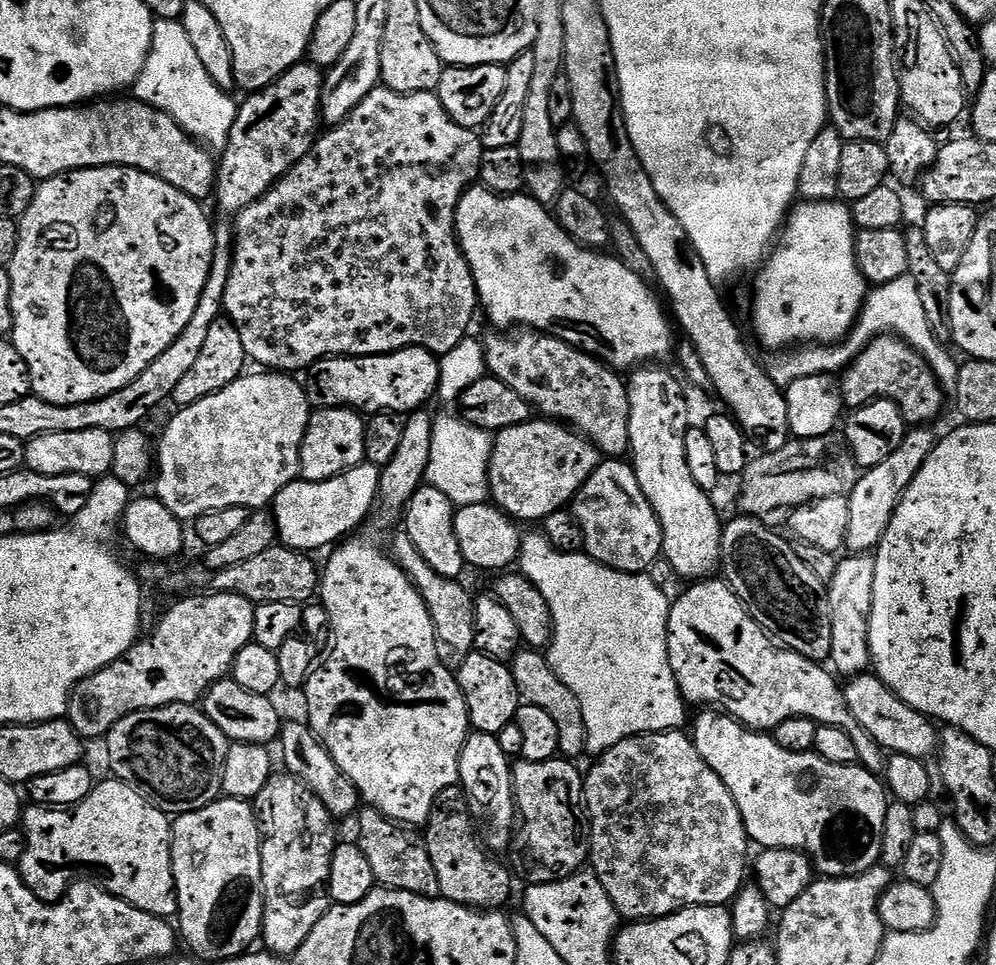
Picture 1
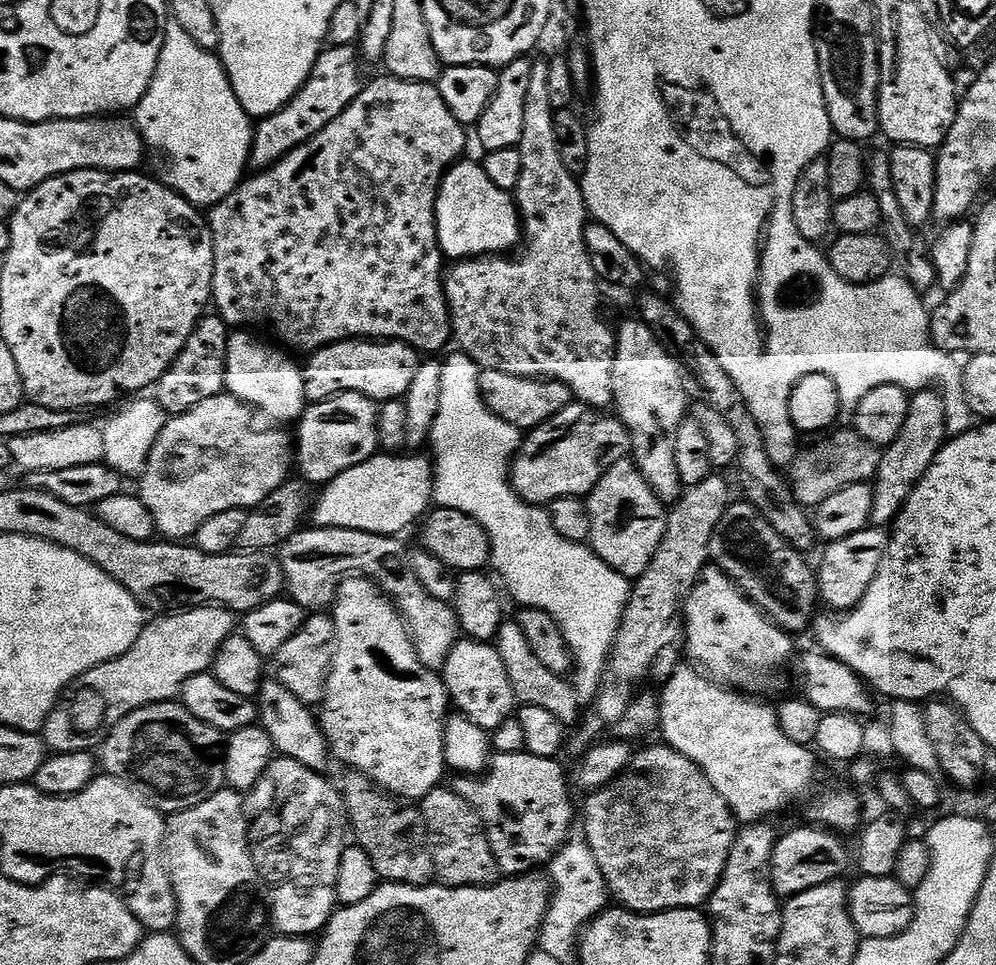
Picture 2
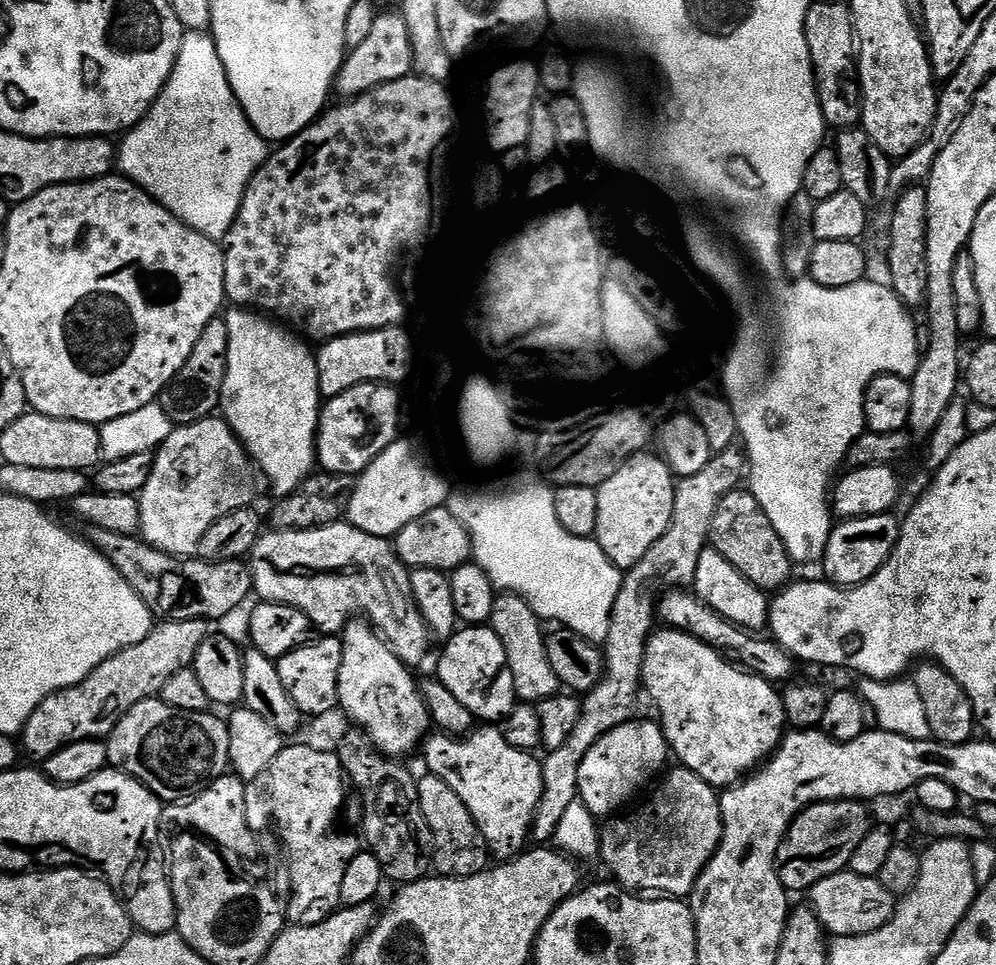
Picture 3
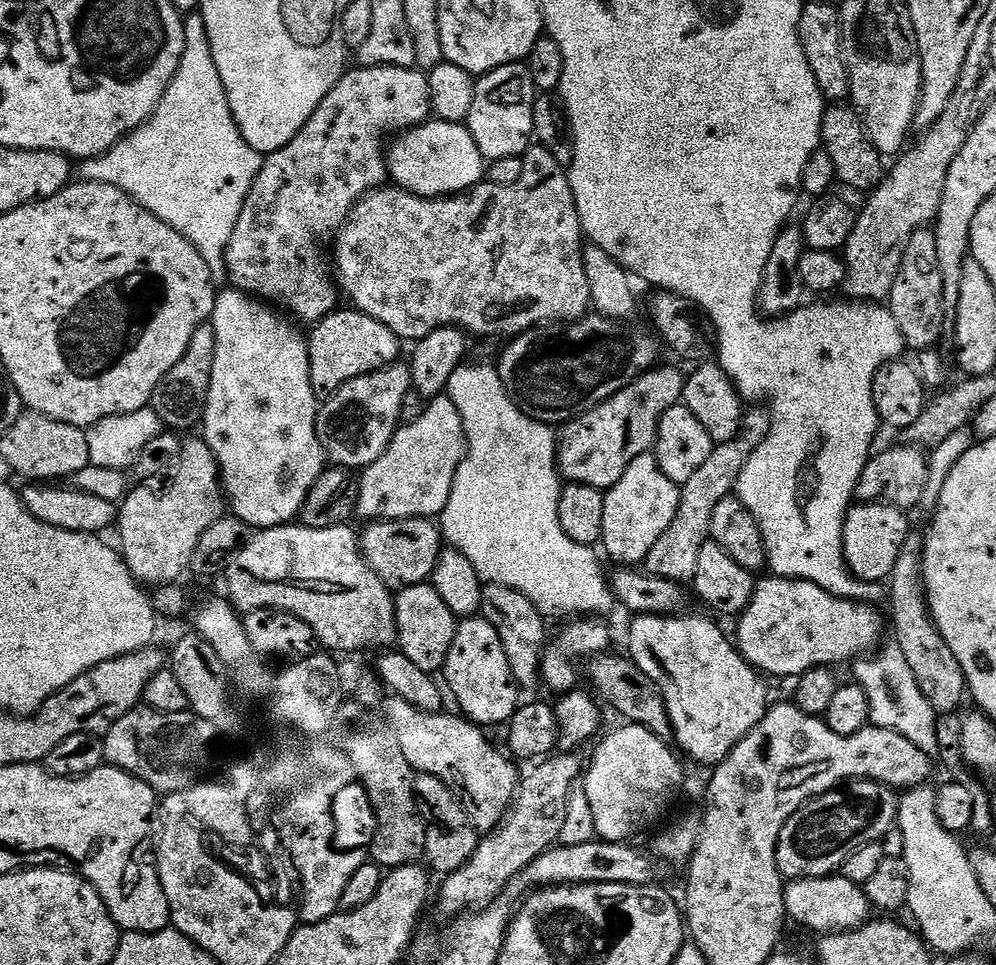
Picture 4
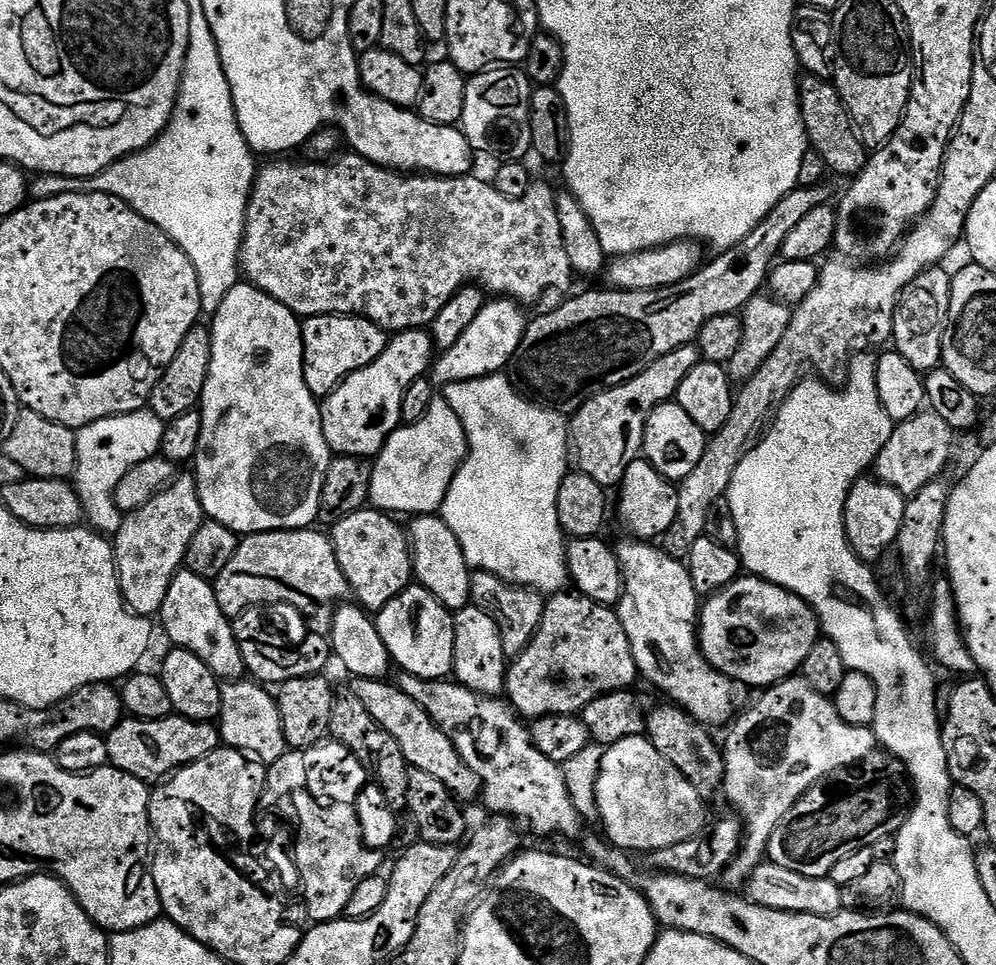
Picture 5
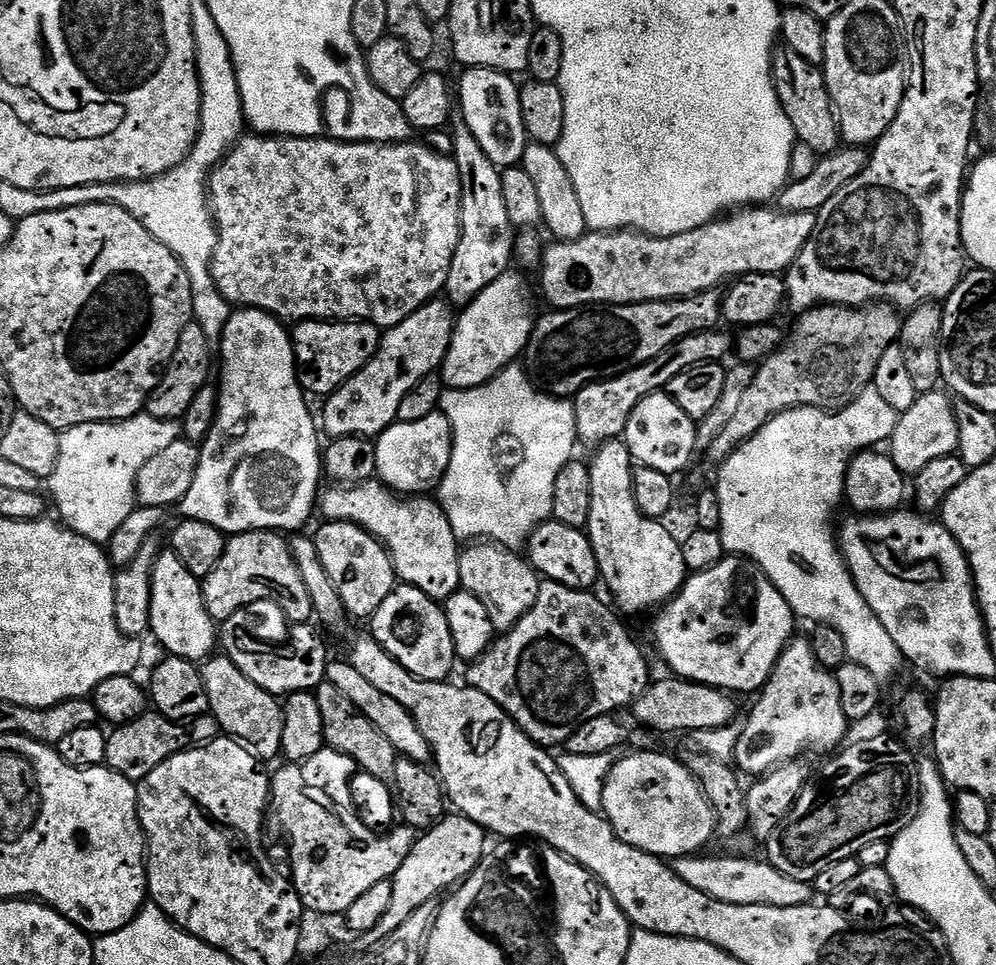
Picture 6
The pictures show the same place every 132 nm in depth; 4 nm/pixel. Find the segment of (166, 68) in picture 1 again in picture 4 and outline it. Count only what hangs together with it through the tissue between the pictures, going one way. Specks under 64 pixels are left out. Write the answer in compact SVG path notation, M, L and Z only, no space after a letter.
M192 14L184 20L184 53L180 59L180 65L162 98L162 102L158 102L156 113L142 126L138 126L133 132L129 132L128 135L120 139L109 152L103 152L101 156L92 156L89 160L79 161L75 165L74 172L83 183L109 184L118 190L122 190L129 198L139 202L146 210L150 210L150 214L154 214L162 222L166 222L171 228L178 230L178 234L185 236L196 247L198 254L202 254L202 258L206 258L206 266L210 266L213 277L220 278L225 275L224 251L230 242L230 234L234 234L234 222L238 222L238 214L242 214L246 194L250 194L250 186L263 164L264 156L254 151L246 142L246 138L242 138L240 127L236 124L234 114L230 110L226 86L222 86L222 74L218 74L218 66L212 57L212 47L204 29L204 17L199 14Z

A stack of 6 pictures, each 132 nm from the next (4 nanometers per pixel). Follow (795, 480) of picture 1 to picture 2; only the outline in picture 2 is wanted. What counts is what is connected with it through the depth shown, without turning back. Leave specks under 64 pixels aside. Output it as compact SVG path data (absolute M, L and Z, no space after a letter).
M854 430L835 432L825 435L821 444L814 445L805 456L803 453L795 461L796 481L793 479L790 487L796 501L803 504L805 509L815 510L819 504L826 502L826 498L838 494L838 490L846 490L846 486L875 481L880 469L881 445L866 442L866 438Z

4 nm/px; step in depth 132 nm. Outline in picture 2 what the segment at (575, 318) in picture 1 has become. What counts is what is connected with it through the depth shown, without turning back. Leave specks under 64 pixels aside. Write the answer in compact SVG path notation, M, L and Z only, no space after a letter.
M461 159L452 165L449 172L445 172L436 199L438 242L445 257L452 262L508 254L522 240L520 210L513 193L498 190L498 186L490 182L483 163L476 161L475 164L468 159Z

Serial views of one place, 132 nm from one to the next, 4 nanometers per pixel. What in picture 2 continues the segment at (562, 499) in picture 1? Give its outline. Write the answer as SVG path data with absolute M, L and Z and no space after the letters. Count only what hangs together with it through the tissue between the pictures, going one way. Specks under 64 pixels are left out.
M574 402L562 410L550 422L532 429L523 437L520 451L512 462L512 489L523 498L526 503L537 506L553 504L558 498L567 496L587 497L589 492L598 486L598 482L618 462L629 459L632 450L632 435L628 427L621 422L619 415L609 414L607 411L591 408L588 404Z

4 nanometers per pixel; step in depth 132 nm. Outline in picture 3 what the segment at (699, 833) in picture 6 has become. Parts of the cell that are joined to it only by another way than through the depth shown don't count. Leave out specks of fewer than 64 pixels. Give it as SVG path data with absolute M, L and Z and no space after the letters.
M633 718L590 746L590 754L578 766L578 798L596 817L615 817L623 804L635 798L640 784L646 783L667 760L670 760L670 749L664 729L655 719Z

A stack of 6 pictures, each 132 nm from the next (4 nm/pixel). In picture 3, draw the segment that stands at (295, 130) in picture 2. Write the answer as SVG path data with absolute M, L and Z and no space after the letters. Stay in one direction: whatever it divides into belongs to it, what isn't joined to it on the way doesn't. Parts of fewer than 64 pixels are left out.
M399 10L381 11L374 18L374 26L370 26L370 34L358 46L347 49L344 60L336 71L334 88L341 92L341 97L351 98L411 72L410 34L406 31L404 15Z

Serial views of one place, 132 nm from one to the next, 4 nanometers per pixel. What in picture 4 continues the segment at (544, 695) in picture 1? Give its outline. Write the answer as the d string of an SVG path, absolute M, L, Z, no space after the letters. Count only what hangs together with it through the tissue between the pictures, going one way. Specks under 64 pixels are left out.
M485 583L479 615L486 622L490 622L494 630L498 630L498 638L502 638L502 650L506 650L506 662L510 662L510 670L517 685L524 690L534 687L535 684L539 685L540 659L544 657L546 647L546 617L536 609L534 602L530 602L526 594L510 586Z

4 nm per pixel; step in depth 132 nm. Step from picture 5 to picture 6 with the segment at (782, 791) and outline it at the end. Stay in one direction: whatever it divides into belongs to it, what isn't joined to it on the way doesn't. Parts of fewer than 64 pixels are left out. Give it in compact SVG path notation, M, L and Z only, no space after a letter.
M811 639L789 640L788 647L778 658L770 678L755 700L756 705L748 721L743 721L741 738L734 755L735 767L741 773L749 772L752 778L759 778L781 764L803 757L800 755L807 748L831 753L845 743L844 735L850 728L850 721L842 710L838 682L835 675L824 668L818 658L814 658Z

